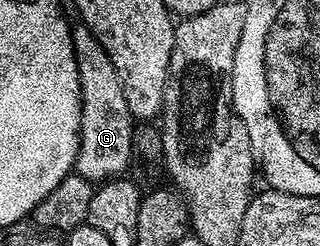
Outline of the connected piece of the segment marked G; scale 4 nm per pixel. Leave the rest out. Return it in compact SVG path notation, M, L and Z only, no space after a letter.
M79 23L72 28L71 42L79 72L81 95L79 146L74 172L89 183L107 183L112 179L122 178L128 172L131 163L133 118L125 103L125 95L121 91L115 68L86 25Z

